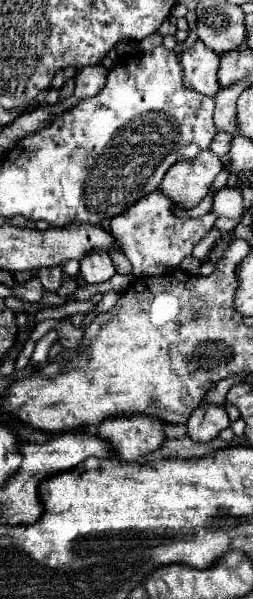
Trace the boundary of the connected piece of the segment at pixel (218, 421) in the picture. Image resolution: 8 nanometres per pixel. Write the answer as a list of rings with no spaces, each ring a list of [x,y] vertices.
[[[201,403],[187,421],[187,435],[197,443],[213,441],[223,429],[231,425],[223,405]]]

